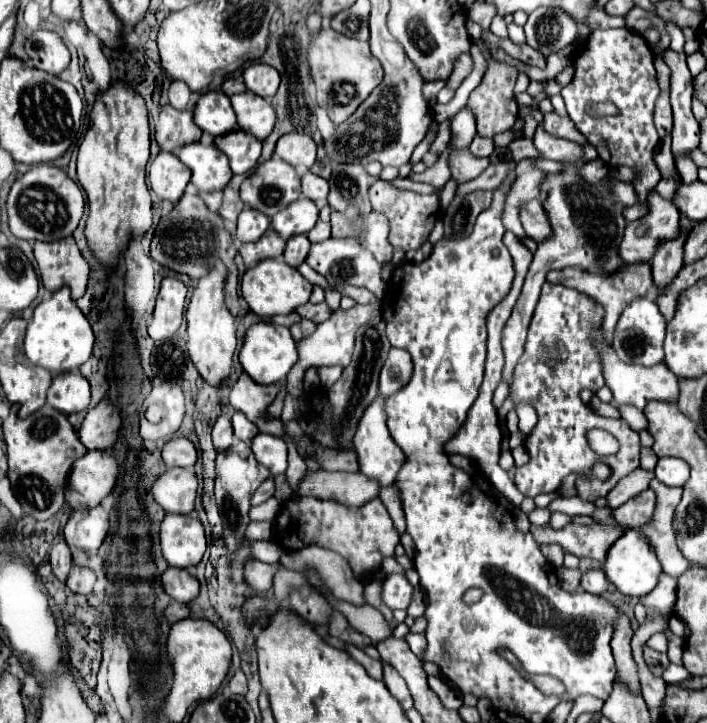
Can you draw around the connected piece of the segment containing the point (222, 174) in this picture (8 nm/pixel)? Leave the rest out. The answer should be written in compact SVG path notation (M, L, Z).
M190 142L178 148L176 156L192 170L192 184L200 192L224 190L232 178L226 154L214 148L214 144L202 146L200 142Z

